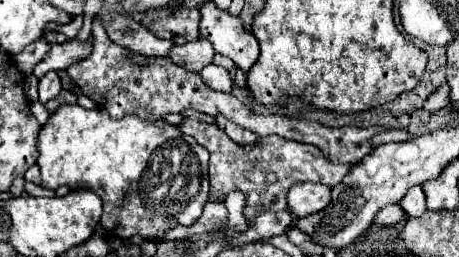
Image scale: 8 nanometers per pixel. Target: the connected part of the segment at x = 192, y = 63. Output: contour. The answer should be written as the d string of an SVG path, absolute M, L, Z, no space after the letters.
M197 39L185 45L173 45L169 51L169 59L175 65L181 65L185 71L195 71L195 73L199 73L205 65L209 65L213 55L215 55L213 45L207 43L205 39Z

